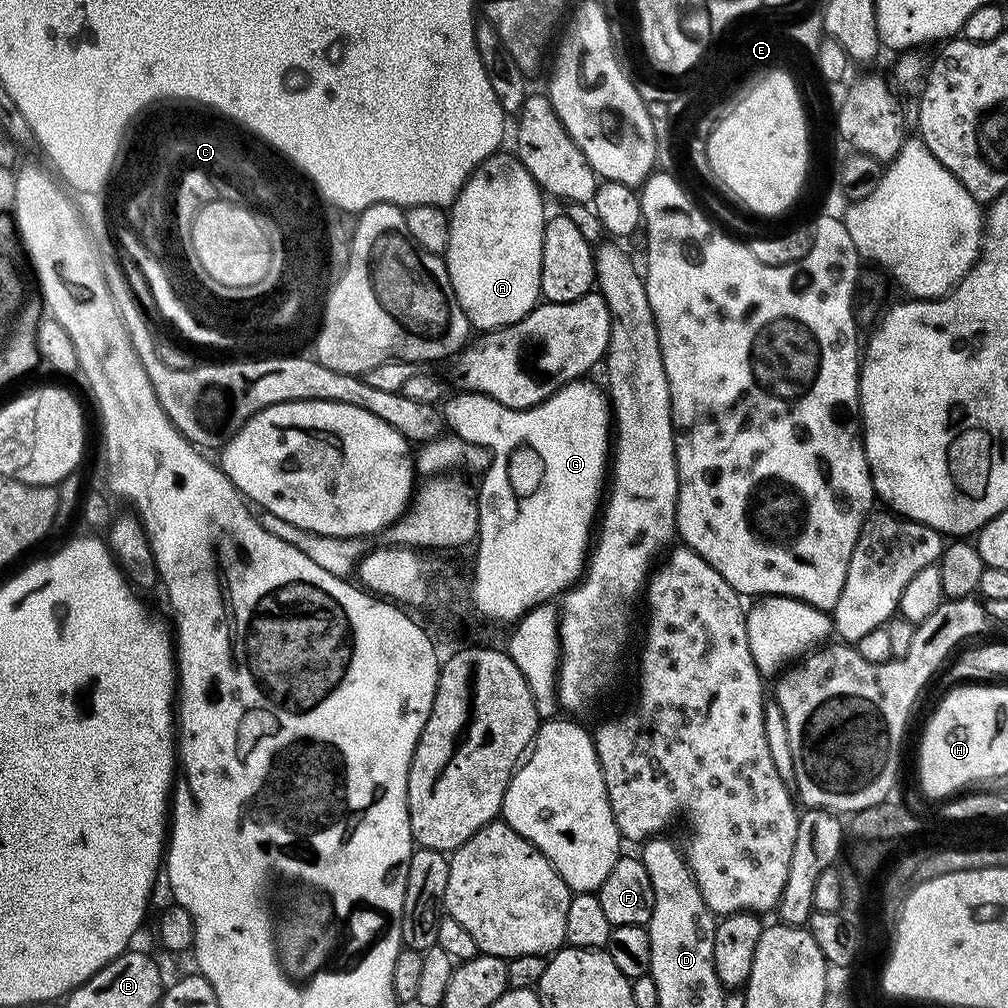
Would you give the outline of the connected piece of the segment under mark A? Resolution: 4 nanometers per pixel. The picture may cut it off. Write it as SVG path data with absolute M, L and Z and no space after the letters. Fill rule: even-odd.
M504 150L497 151L491 156L487 156L482 163L472 171L468 181L462 186L462 190L454 197L450 204L450 242L446 253L446 263L448 265L448 273L450 274L450 282L454 286L454 294L458 298L458 302L462 306L462 310L466 314L469 325L477 330L489 330L495 328L505 328L507 324L517 324L527 312L531 312L541 299L540 294L540 271L542 270L542 238L544 237L544 225L546 223L546 215L544 216L544 200L545 193L539 184L530 174L530 170L526 170L526 166L520 157L515 154L507 156Z

